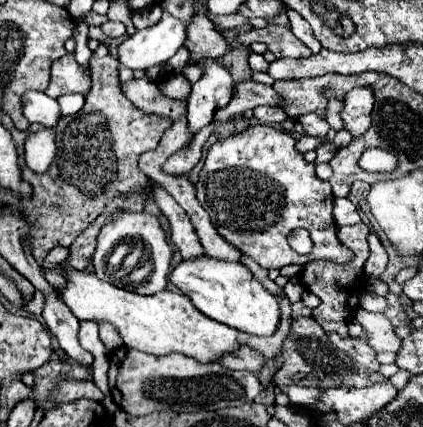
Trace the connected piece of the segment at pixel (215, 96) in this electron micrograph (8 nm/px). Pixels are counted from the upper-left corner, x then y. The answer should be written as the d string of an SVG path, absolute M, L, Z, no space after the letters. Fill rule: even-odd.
M205 57L195 61L195 65L203 71L203 75L197 83L193 83L193 91L187 101L187 119L193 133L209 125L215 111L225 107L233 93L233 79L223 63Z

